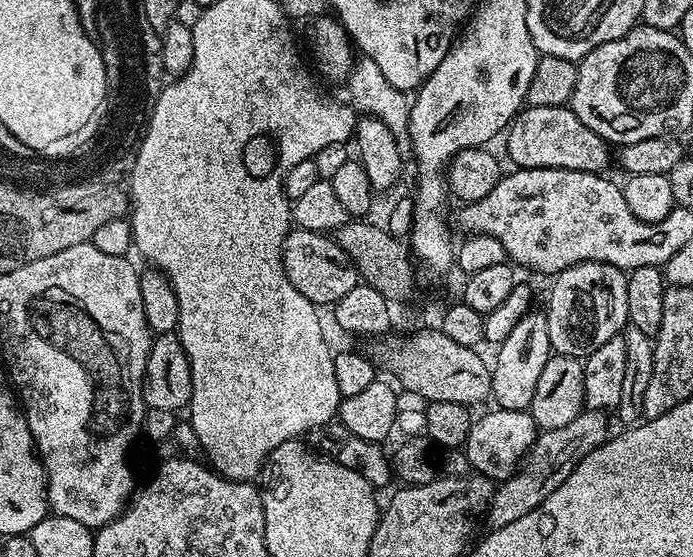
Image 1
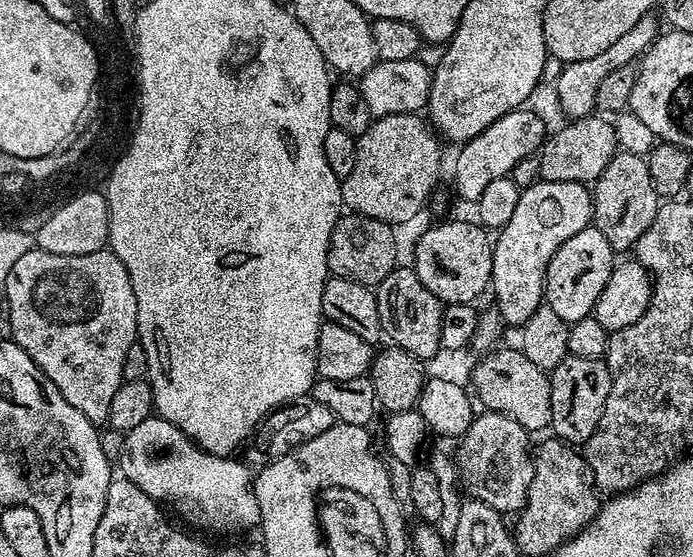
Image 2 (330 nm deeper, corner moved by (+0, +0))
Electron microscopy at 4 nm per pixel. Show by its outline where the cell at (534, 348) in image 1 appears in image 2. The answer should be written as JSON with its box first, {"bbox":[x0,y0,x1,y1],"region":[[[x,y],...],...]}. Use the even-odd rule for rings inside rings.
{"bbox":[490,179,592,326],"region":[[[539,179],[534,186],[521,191],[510,222],[499,229],[492,245],[490,292],[496,295],[494,308],[505,325],[522,326],[534,310],[542,307],[544,279],[550,258],[554,258],[554,250],[558,250],[566,238],[574,238],[578,230],[591,224],[592,194],[589,185]]]}

